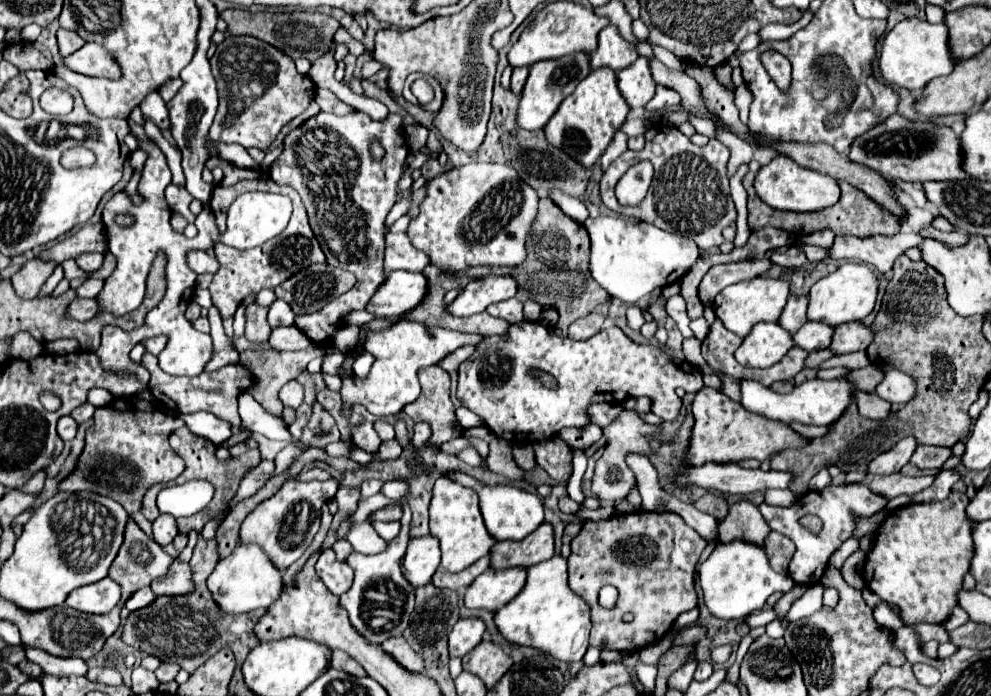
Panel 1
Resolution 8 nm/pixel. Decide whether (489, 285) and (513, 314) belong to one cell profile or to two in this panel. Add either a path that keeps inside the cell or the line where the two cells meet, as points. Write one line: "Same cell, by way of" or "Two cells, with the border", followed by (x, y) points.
Two cells, with the border (485, 313), (486, 308), (489, 308), (492, 304), (500, 303), (509, 300), (510, 298), (515, 298), (518, 296)

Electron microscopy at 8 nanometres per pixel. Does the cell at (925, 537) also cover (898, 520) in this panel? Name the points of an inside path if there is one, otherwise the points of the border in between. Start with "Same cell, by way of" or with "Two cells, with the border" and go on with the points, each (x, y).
Same cell, by way of (911, 535)

